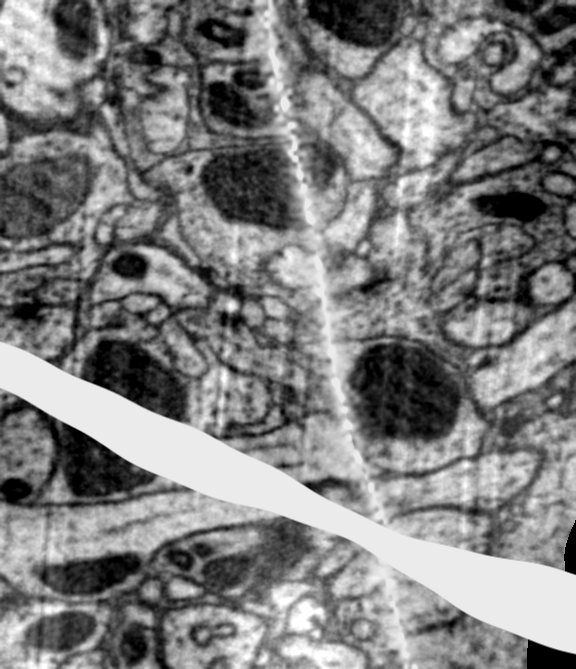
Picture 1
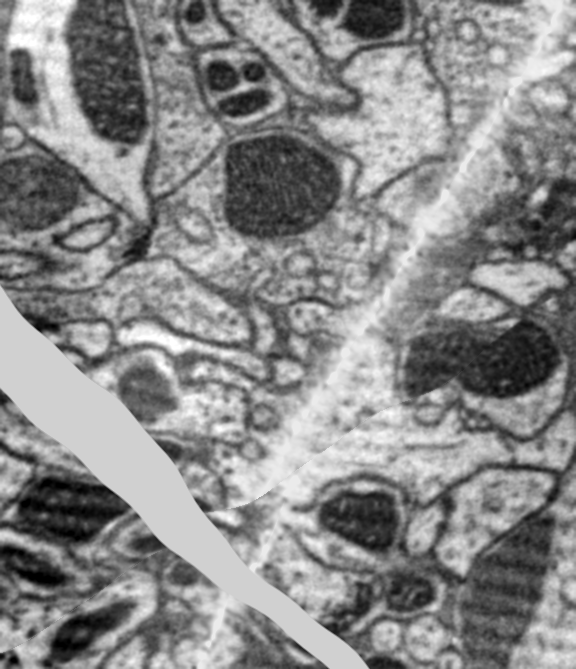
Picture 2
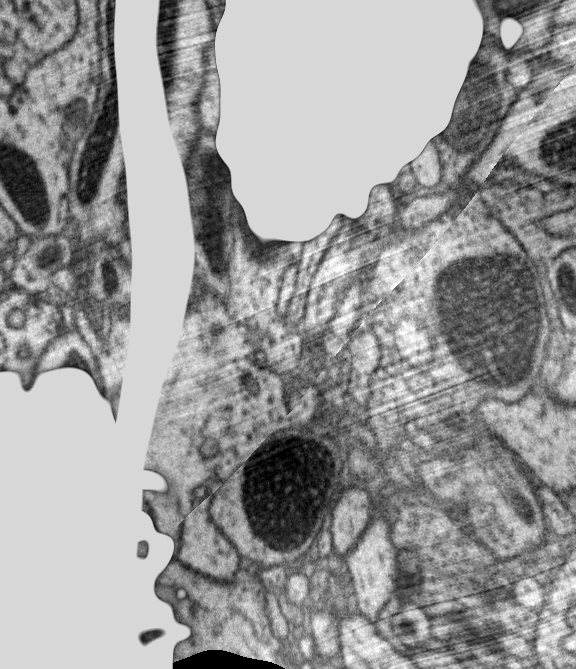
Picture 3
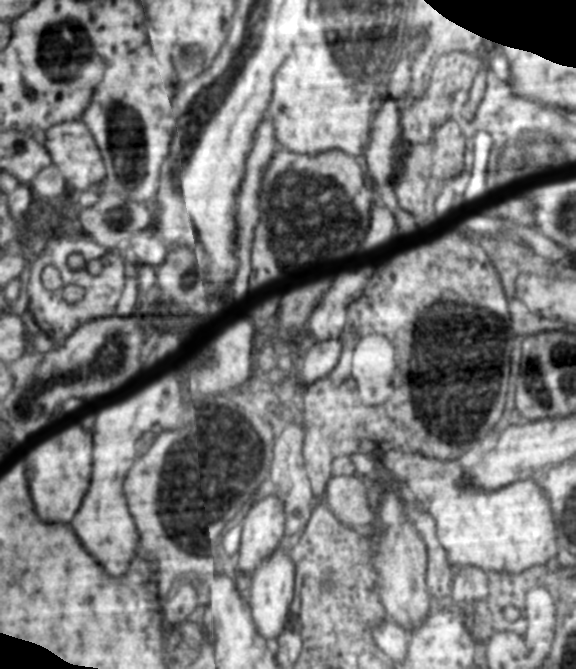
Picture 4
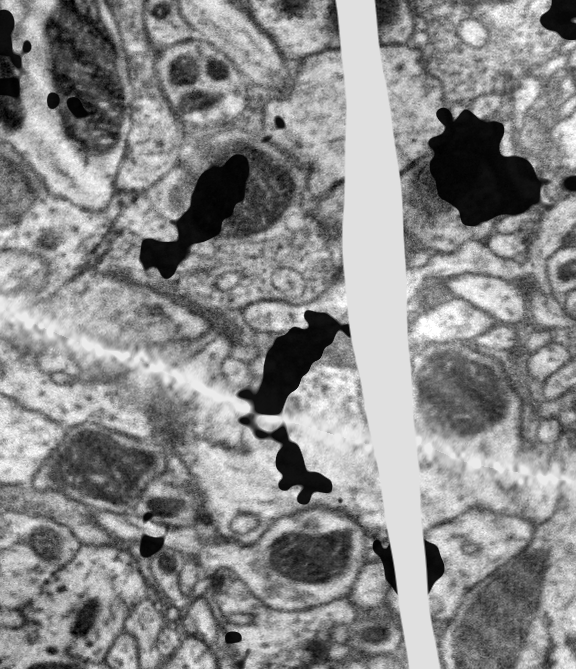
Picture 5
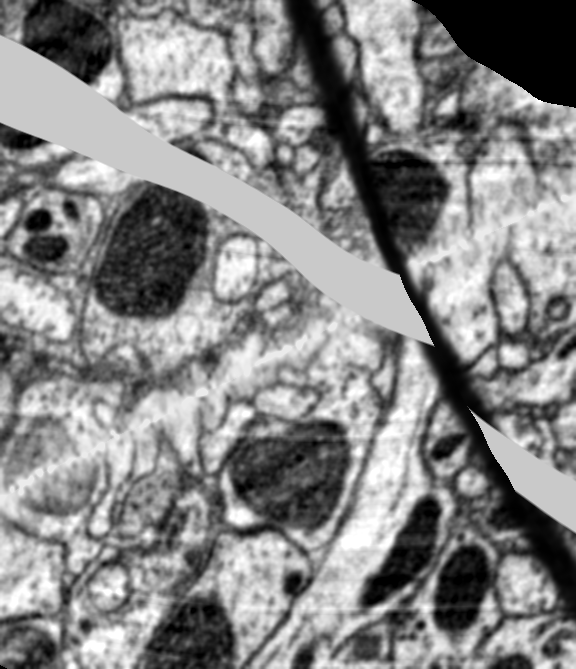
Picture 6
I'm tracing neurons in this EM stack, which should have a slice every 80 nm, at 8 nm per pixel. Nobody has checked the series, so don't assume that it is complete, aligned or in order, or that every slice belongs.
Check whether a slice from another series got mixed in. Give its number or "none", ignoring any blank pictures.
none

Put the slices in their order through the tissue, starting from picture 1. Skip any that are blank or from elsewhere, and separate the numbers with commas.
1, 6, 4, 3, 2, 5

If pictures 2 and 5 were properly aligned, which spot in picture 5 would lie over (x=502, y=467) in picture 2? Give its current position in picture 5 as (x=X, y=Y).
(x=491, y=511)

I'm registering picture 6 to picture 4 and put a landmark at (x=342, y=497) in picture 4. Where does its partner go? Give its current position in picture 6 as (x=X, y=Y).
(x=320, y=127)

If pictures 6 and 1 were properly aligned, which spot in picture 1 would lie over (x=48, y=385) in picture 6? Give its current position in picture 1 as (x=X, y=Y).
(x=103, y=163)

